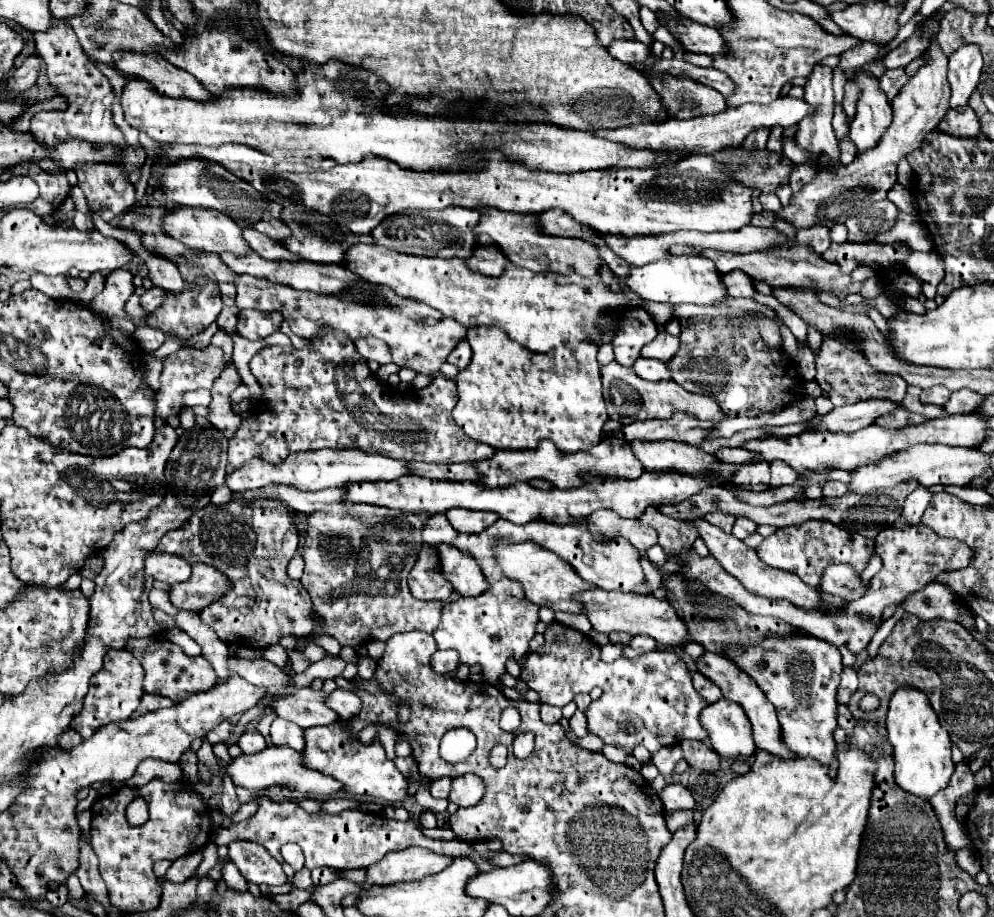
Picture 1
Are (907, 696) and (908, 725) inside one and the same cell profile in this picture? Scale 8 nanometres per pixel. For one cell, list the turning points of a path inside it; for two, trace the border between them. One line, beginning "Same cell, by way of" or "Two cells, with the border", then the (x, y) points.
Same cell, by way of (905, 711)

